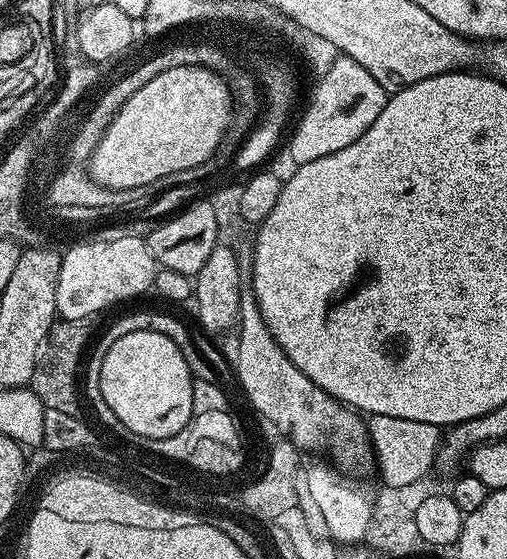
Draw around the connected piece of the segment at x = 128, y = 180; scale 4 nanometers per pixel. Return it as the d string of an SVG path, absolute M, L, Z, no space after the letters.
M204 66L160 72L116 112L88 163L89 176L107 190L131 190L160 176L196 168L213 158L229 126L233 105L225 79Z

